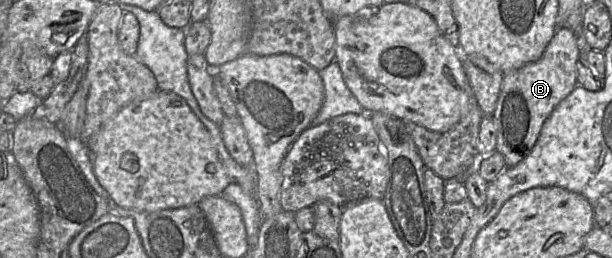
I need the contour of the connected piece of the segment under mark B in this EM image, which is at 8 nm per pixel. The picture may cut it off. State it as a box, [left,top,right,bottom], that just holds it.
[492,27,579,167]

